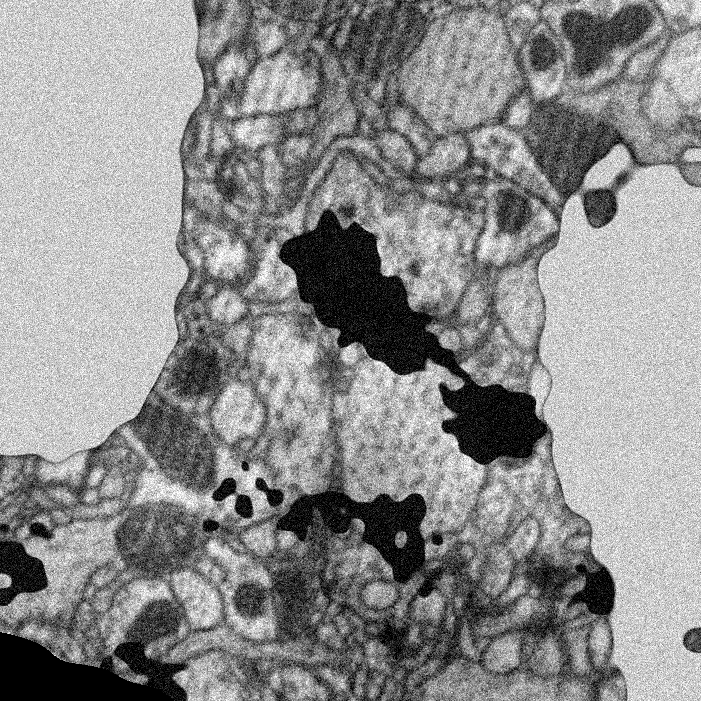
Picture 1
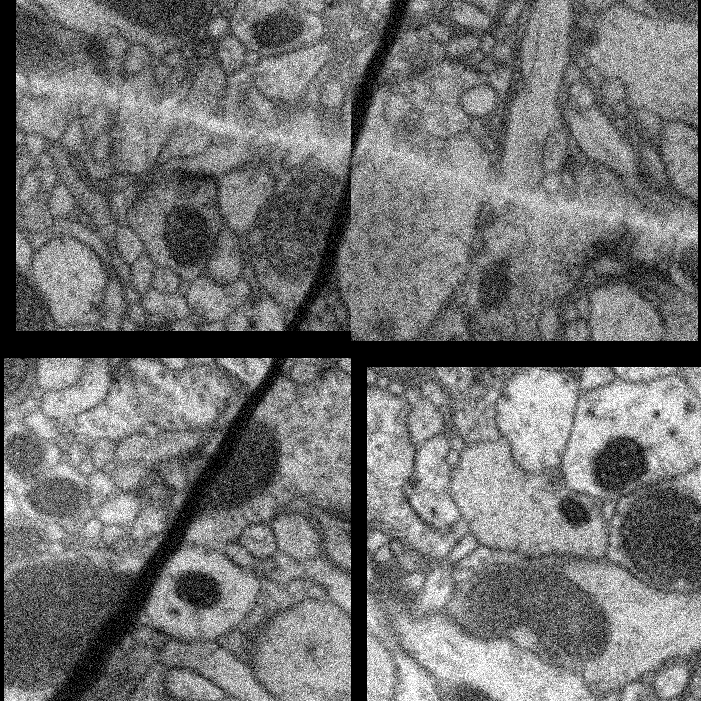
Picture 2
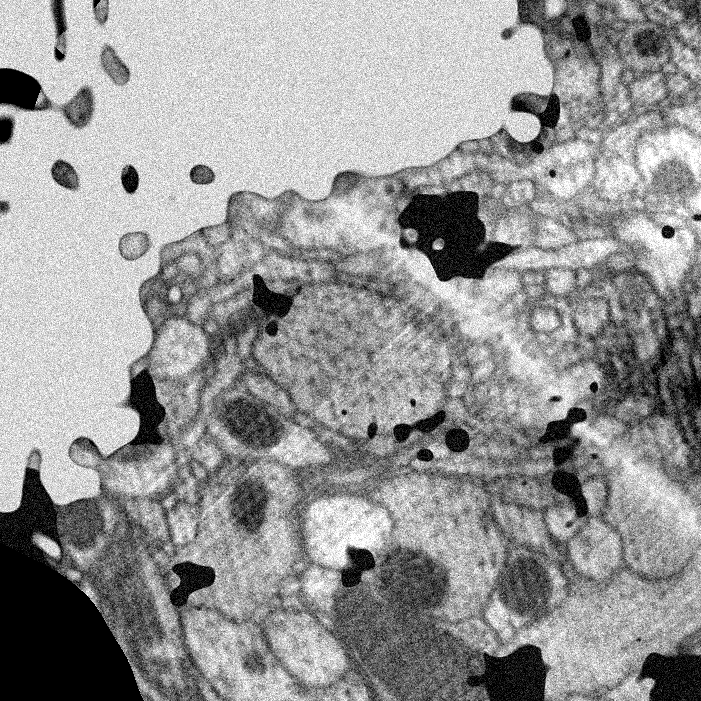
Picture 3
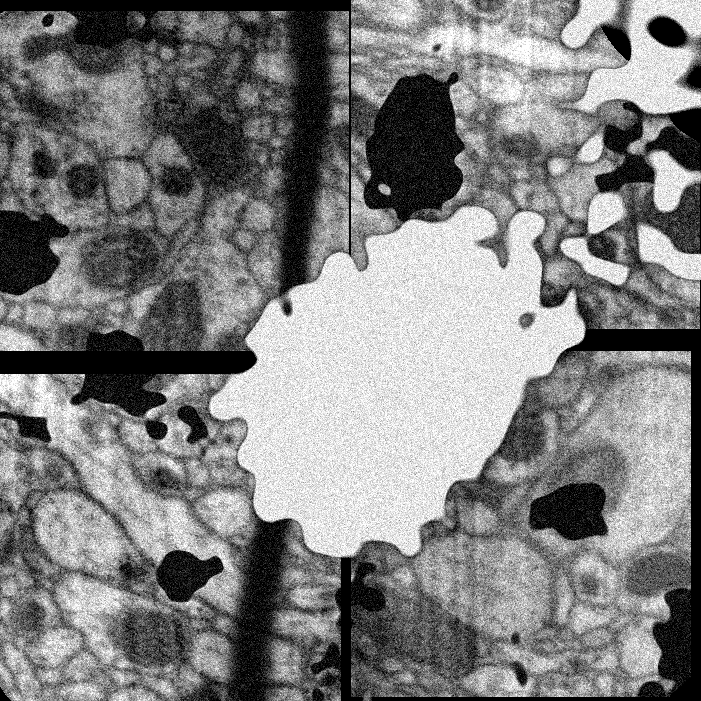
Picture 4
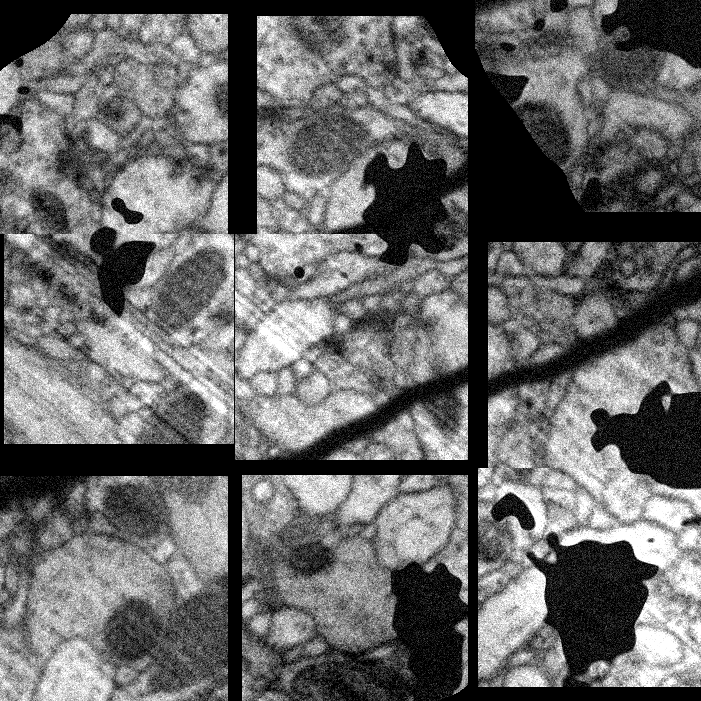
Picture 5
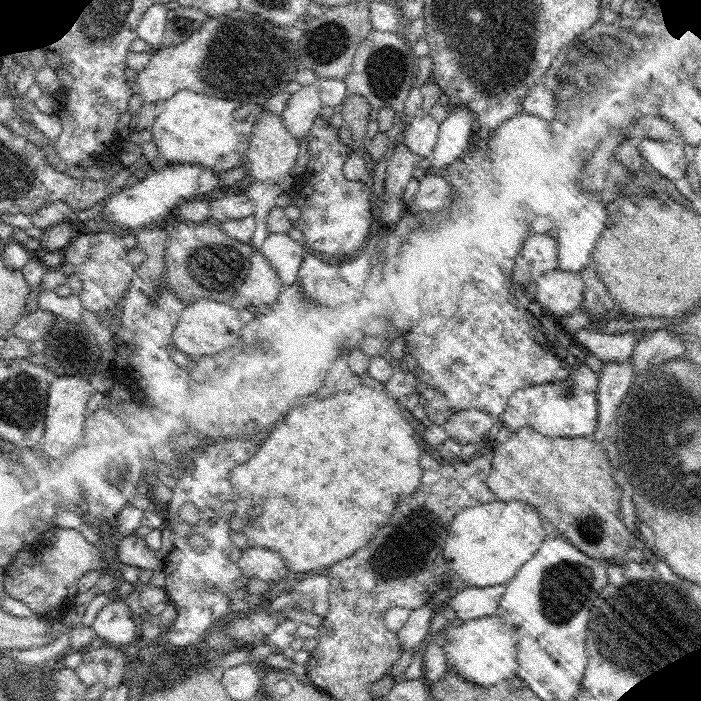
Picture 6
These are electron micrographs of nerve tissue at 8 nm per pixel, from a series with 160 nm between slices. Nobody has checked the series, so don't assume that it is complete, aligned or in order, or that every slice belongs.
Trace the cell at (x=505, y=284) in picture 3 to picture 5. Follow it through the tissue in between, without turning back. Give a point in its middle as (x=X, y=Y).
(x=596, y=321)

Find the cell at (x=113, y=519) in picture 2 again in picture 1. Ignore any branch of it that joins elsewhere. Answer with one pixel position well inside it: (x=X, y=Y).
(x=250, y=134)

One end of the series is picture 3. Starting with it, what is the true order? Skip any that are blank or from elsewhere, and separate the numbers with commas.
3, 5, 4, 1, 6, 2

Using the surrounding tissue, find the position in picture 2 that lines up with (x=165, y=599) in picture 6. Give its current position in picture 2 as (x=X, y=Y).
(x=469, y=60)

